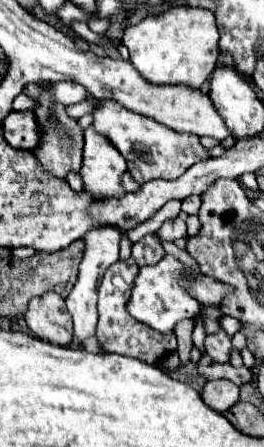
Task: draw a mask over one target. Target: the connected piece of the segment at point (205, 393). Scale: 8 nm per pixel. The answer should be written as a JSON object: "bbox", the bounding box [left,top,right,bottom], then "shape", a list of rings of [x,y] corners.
{"bbox":[201,379,239,413],"shape":[[[225,379],[207,381],[201,391],[201,397],[211,409],[223,413],[239,401],[239,387],[233,381],[225,381]]]}

